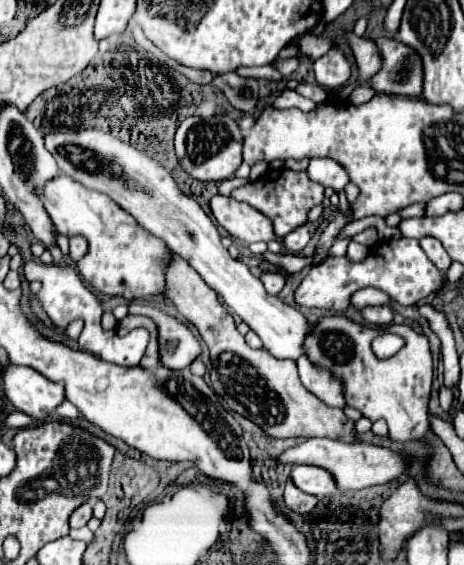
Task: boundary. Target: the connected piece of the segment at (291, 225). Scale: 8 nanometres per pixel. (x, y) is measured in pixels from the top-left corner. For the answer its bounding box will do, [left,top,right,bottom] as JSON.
[230,169,324,239]

